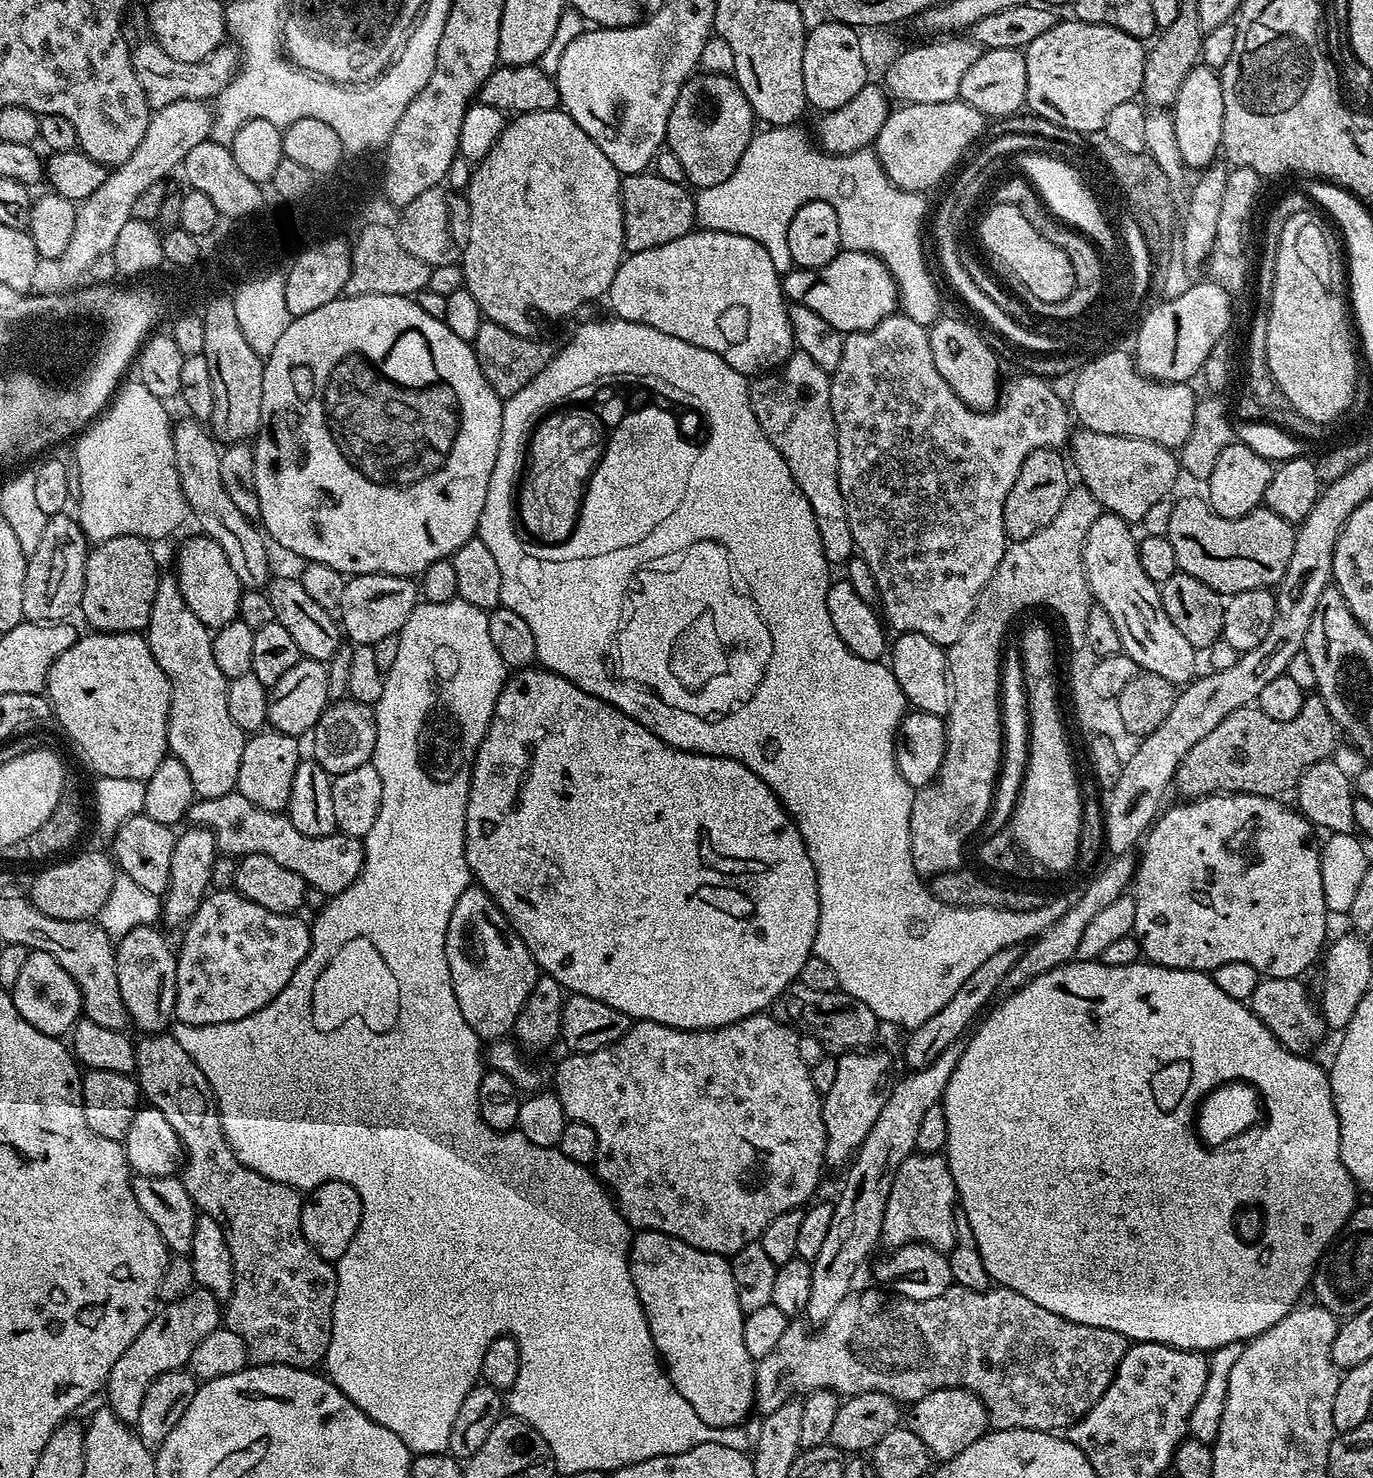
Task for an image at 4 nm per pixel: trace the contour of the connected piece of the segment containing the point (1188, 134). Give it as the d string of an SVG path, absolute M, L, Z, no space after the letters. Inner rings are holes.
M1200 62L1186 74L1178 98L1170 105L1170 115L1174 126L1174 138L1178 138L1178 150L1185 165L1195 170L1203 170L1213 163L1221 151L1222 138L1222 86L1217 69Z

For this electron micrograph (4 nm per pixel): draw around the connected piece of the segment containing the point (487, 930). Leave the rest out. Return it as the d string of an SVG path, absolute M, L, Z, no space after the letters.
M470 886L454 902L454 910L450 914L450 922L446 926L446 962L450 966L450 978L454 986L454 998L458 998L458 1010L462 1010L462 1018L474 1030L481 1041L505 1039L515 1029L516 1019L530 998L530 990L534 990L534 982L538 969L526 942L512 928L512 924L504 916L499 903L485 888Z

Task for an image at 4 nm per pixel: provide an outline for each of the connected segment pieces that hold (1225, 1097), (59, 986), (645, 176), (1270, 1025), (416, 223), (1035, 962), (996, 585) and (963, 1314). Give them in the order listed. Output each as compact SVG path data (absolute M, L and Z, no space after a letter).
M1248 1076L1216 1080L1212 1088L1204 1088L1192 1100L1192 1116L1188 1116L1188 1128L1192 1128L1192 1140L1200 1152L1244 1152L1268 1132L1268 1124L1272 1124L1272 1096Z
M29 951L26 963L18 974L18 982L14 982L10 991L18 1014L22 1014L34 1030L42 1030L42 1034L47 1036L63 1037L71 1033L77 1020L81 1019L84 1002L74 978L70 978L70 974L45 952Z
M645 170L625 175L620 181L620 201L624 219L624 247L629 253L666 246L697 227L696 201L684 184L666 182L655 171Z
M1265 976L1258 982L1250 1001L1252 1013L1290 1050L1299 1056L1308 1056L1311 1048L1326 1033L1324 1017L1315 999L1308 997L1308 988L1300 978L1270 978Z
M437 186L418 194L414 202L410 202L399 213L400 224L395 225L396 236L402 242L402 246L414 258L422 258L422 262L431 264L433 268L438 266L450 266L457 263L463 257L464 248L468 244L468 231L470 230L470 210L467 199L456 192L451 192L448 186Z
M1125 854L1109 859L1109 861L1109 864L1089 882L1088 889L1068 907L1066 914L1062 914L1062 918L1058 918L1058 922L1054 922L1046 931L1031 941L1027 945L1028 952L1027 948L1021 951L1010 974L1006 974L1003 983L1005 989L1015 990L1026 986L1034 978L1076 959L1076 947L1078 942L1082 942L1082 930L1086 930L1086 926L1090 926L1090 918L1094 918L1094 914L1101 913L1104 906L1110 906L1110 902L1114 902L1119 896L1125 895L1127 888L1124 887L1127 884L1129 887L1133 883L1134 860L1131 855Z
M1083 486L1069 487L1066 502L1062 510L1054 514L1050 526L1042 526L1038 534L1030 538L1013 540L1005 547L1004 556L998 562L992 577L976 599L974 610L958 634L958 642L947 645L948 683L950 685L950 703L946 717L948 741L946 754L942 758L940 773L924 788L912 797L910 810L910 850L912 861L921 877L941 876L944 872L954 872L964 860L964 843L987 821L992 810L992 801L996 795L996 785L1002 767L1004 754L1004 725L1002 723L1002 701L1000 699L1000 669L1002 667L1002 649L1004 631L1008 623L1023 608L1032 608L1035 604L1045 604L1053 608L1064 619L1064 628L1068 631L1068 640L1076 648L1085 647L1086 618L1090 618L1093 606L1092 591L1084 569L1084 539L1102 514L1098 498Z
M953 1283L952 1287L947 1288L938 1298L901 1299L896 1302L900 1304L888 1304L885 1308L880 1308L880 1300L876 1296L856 1295L850 1294L846 1298L842 1298L842 1302L838 1302L838 1307L834 1309L834 1314L830 1314L830 1318L826 1318L826 1322L815 1329L816 1333L807 1332L804 1329L805 1321L803 1319L793 1319L786 1326L786 1334L782 1334L781 1340L774 1345L774 1350L770 1350L770 1354L766 1354L766 1358L755 1361L756 1402L754 1408L757 1413L760 1411L761 1417L774 1414L774 1410L778 1410L778 1406L789 1403L791 1396L788 1395L791 1392L810 1393L815 1392L818 1388L834 1392L841 1398L859 1396L862 1392L881 1392L894 1398L897 1402L905 1402L904 1400L915 1402L926 1394L943 1388L964 1388L968 1392L973 1392L986 1406L988 1422L993 1429L1025 1428L1056 1434L1061 1430L1067 1430L1070 1425L1083 1418L1092 1409L1094 1402L1098 1402L1098 1398L1102 1398L1102 1394L1106 1394L1106 1390L1118 1370L1120 1359L1126 1354L1130 1343L1126 1337L1114 1330L1102 1330L1098 1326L1082 1326L1082 1322L1070 1322L1066 1318L1062 1318L1058 1314L1050 1314L1050 1310L1045 1310L1042 1306L1030 1302L1030 1298L1022 1298L1022 1294L999 1286L992 1286L986 1292L979 1292L978 1290L966 1290Z

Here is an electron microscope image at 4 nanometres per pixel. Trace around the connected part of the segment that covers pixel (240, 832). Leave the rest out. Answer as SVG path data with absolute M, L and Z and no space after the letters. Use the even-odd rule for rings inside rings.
M240 792L222 794L222 798L197 799L188 812L187 819L193 825L210 830L214 834L217 849L223 855L239 858L250 854L266 854L274 858L286 870L294 870L308 888L317 888L328 897L344 892L364 869L364 846L359 836L333 834L314 838L298 831L286 814L267 812L254 806L250 798L242 798Z

